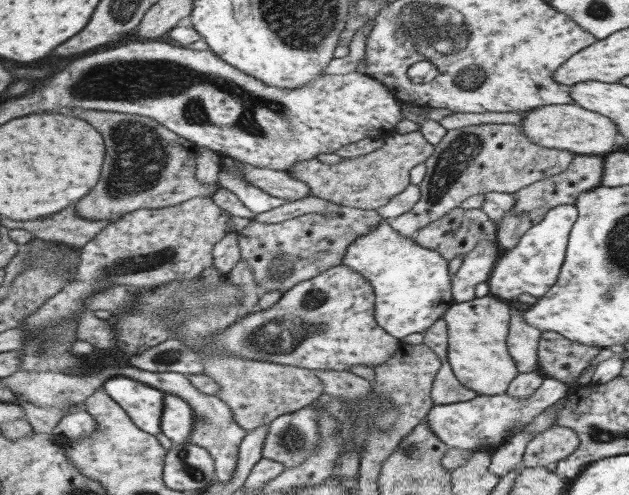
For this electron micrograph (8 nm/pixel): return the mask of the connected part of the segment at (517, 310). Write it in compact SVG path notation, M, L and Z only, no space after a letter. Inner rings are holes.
M516 301L511 302L510 306L510 321L505 339L507 350L515 361L518 373L531 373L538 366L536 352L541 331L523 320L523 311L527 306Z

